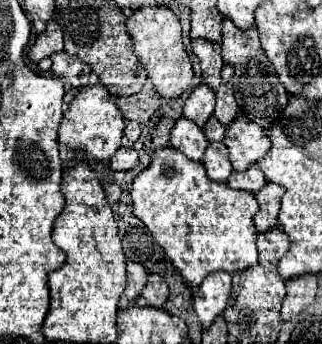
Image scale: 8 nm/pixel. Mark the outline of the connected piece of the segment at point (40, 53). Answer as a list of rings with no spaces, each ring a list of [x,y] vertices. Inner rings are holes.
[[[52,19],[52,21],[48,21],[44,33],[40,33],[38,39],[36,39],[36,43],[30,47],[28,59],[34,61],[34,63],[38,63],[40,59],[52,57],[54,53],[58,53],[58,51],[62,51],[62,49],[64,49],[64,41],[62,41],[60,25]]]

